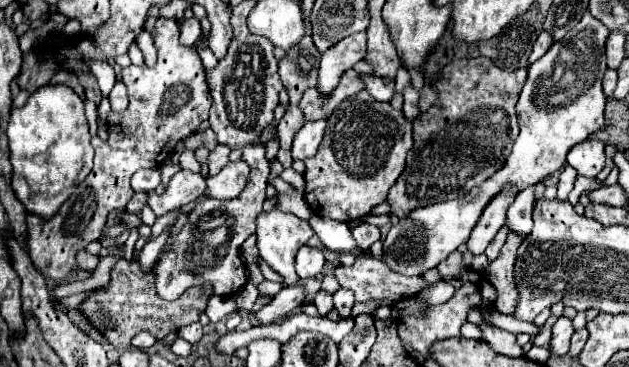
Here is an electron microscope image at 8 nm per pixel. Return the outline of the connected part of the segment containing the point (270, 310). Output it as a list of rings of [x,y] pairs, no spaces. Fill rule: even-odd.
[[[284,286],[274,298],[270,298],[268,304],[262,306],[262,310],[254,312],[258,326],[268,326],[272,322],[282,322],[290,312],[294,312],[298,306],[304,304],[304,290],[300,286]]]

